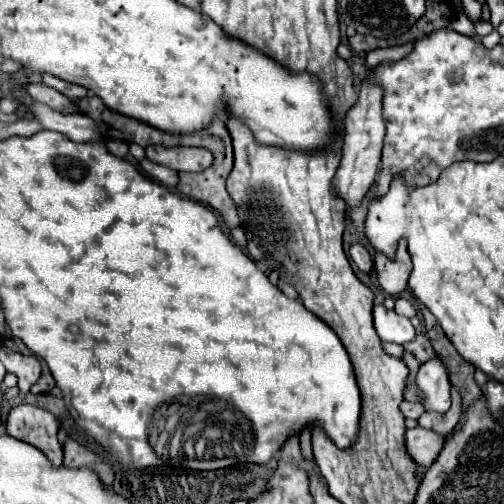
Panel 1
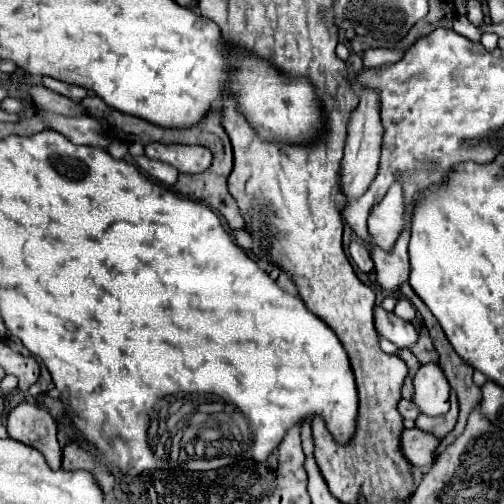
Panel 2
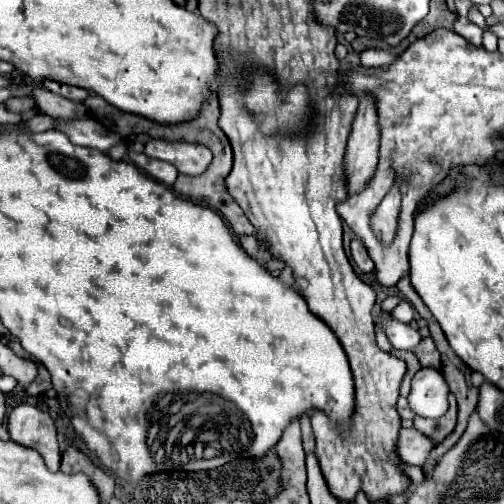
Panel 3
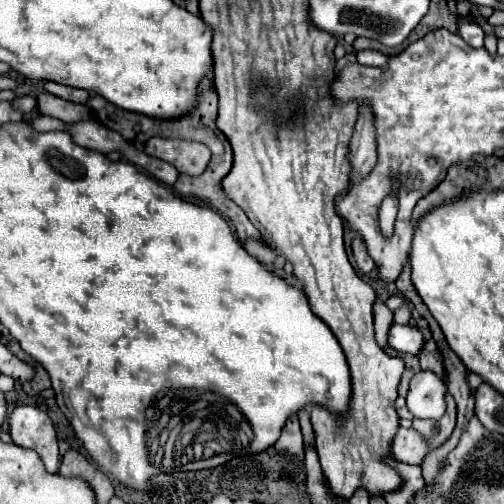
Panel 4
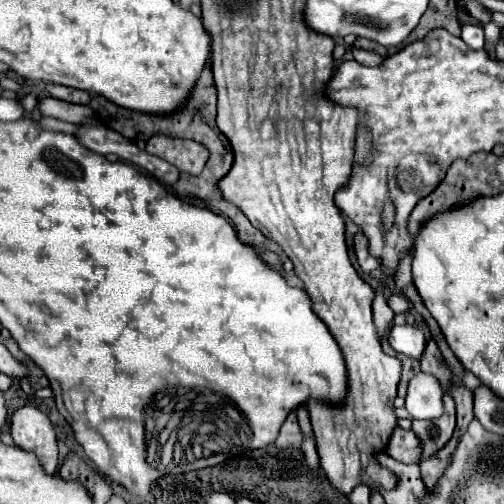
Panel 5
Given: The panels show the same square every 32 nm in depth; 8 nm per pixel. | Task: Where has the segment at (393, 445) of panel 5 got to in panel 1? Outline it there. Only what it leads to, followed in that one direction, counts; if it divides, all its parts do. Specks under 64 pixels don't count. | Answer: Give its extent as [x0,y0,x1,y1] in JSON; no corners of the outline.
[406,428,444,468]

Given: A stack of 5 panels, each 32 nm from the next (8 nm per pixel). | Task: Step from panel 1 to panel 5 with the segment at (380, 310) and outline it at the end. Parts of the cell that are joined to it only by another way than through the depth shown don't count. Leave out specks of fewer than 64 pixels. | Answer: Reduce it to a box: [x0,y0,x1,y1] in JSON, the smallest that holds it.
[388,324,426,360]

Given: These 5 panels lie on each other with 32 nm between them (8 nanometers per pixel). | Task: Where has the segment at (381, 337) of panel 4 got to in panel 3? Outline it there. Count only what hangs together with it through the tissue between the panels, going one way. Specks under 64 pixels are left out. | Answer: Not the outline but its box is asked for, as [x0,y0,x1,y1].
[375,315,392,352]

